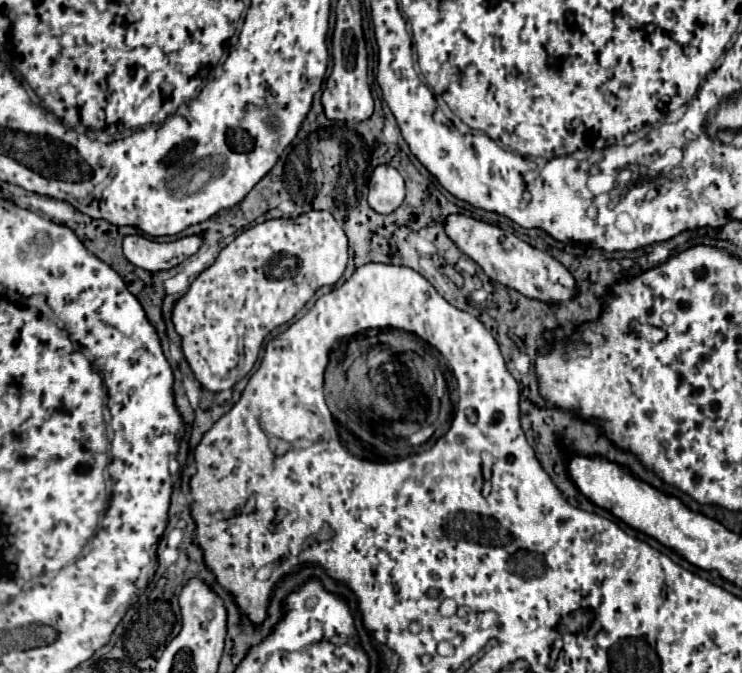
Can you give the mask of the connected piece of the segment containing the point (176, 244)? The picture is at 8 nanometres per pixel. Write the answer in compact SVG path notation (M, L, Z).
M131 234L123 238L123 254L133 266L149 272L159 272L187 260L201 248L201 244L203 234L193 234L171 242L157 242L139 234Z

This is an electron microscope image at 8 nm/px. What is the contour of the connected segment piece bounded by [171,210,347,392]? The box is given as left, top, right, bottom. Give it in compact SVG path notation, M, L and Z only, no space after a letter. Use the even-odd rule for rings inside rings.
M311 210L297 218L265 220L241 232L227 248L221 250L217 260L203 270L189 286L189 290L173 304L171 320L181 336L181 348L193 370L195 378L209 392L233 388L243 376L249 374L257 362L257 354L265 336L289 322L305 302L325 284L333 286L347 266L347 236L331 212Z

